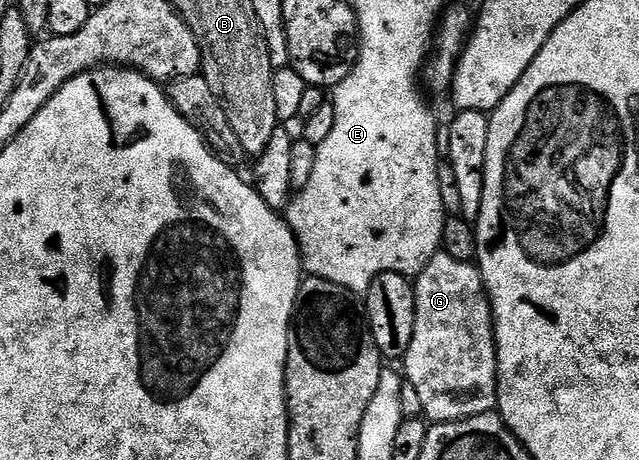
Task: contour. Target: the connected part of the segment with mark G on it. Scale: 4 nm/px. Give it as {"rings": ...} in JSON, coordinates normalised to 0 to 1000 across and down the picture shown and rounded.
{"rings":[[[687,550],[674,559],[659,596],[651,600],[643,624],[643,654],[649,663],[649,724],[643,724],[643,750],[631,783],[631,815],[638,833],[649,837],[656,854],[656,872],[662,872],[662,902],[673,922],[710,920],[715,911],[729,911],[739,902],[754,902],[772,893],[778,883],[778,743],[772,730],[772,667],[765,659],[765,639],[759,633],[759,613],[753,609],[753,591],[740,572],[712,567],[712,559]]]}

